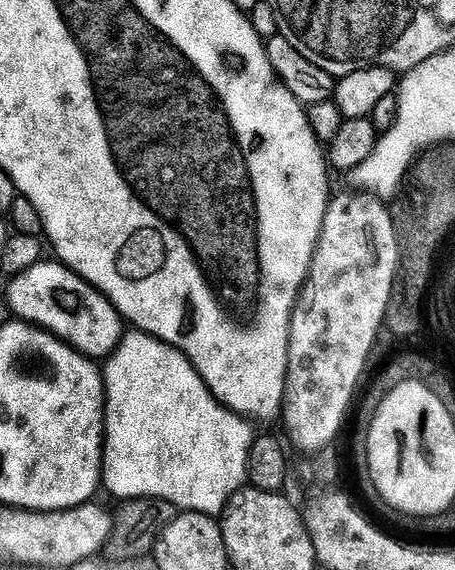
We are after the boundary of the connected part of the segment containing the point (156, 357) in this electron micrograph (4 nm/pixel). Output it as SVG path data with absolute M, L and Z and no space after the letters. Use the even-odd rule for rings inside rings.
M129 332L121 339L117 349L109 355L103 366L103 377L105 380L105 444L103 447L103 486L109 489L117 497L117 500L128 500L131 498L152 498L163 502L169 502L172 506L180 508L185 512L195 514L208 514L217 516L225 509L231 495L246 485L249 476L249 449L255 437L250 423L234 410L218 402L216 396L210 392L209 386L199 376L189 358L183 351L176 350L168 342L161 342L158 338L152 338L149 334L140 332Z

